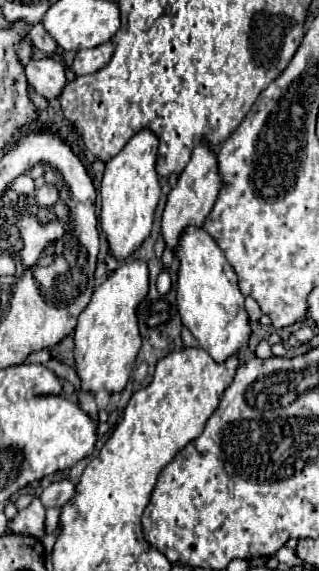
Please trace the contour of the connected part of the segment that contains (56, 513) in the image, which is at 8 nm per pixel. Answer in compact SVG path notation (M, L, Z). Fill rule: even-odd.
M46 509L46 521L44 521L44 529L48 533L54 533L58 527L58 517L60 517L60 509Z

